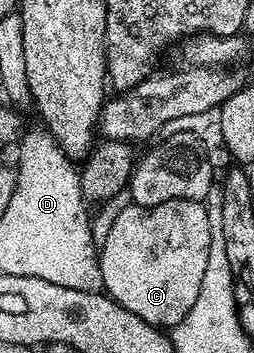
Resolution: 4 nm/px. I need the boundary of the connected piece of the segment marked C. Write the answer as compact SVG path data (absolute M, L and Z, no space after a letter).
M169 200L151 208L133 202L127 205L115 214L106 232L106 241L100 244L98 265L102 271L102 288L120 306L132 310L132 314L144 318L144 322L152 327L172 329L182 321L184 314L188 314L188 310L192 310L192 302L196 302L196 294L200 294L212 239L211 213L210 216L206 213L207 205L200 200Z

